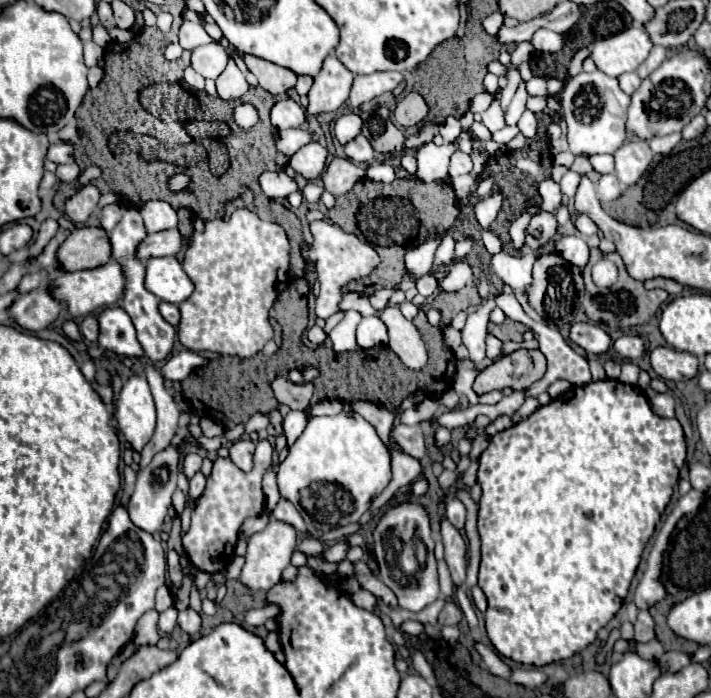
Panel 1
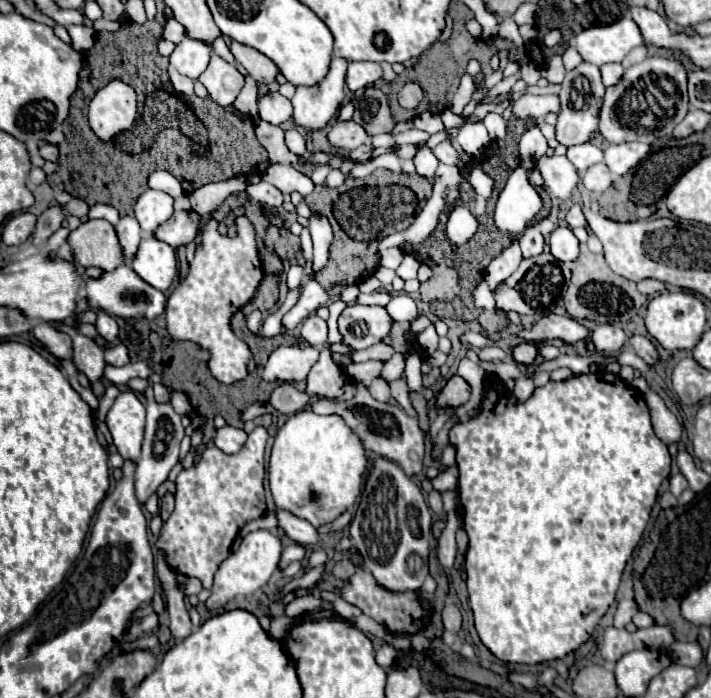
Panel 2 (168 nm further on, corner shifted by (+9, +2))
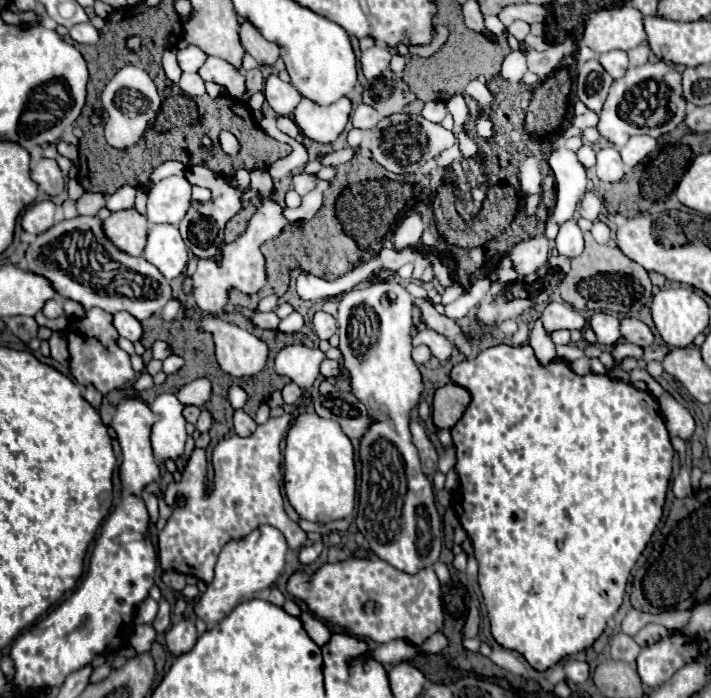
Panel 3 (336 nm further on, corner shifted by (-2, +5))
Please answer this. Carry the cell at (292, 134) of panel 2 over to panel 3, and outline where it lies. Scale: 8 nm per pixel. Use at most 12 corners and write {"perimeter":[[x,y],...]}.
{"perimeter":[[278,117],[276,125],[290,137],[300,135],[298,125],[290,117]]}

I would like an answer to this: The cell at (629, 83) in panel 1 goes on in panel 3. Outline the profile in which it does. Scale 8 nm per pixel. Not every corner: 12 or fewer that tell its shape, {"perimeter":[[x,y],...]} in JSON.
{"perimeter":[[608,51],[598,61],[614,79],[628,69],[624,51]]}

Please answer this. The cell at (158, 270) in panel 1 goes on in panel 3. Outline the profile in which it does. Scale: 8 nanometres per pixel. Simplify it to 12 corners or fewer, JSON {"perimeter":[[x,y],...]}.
{"perimeter":[[150,225],[144,259],[166,279],[182,275],[188,251],[178,227]]}

